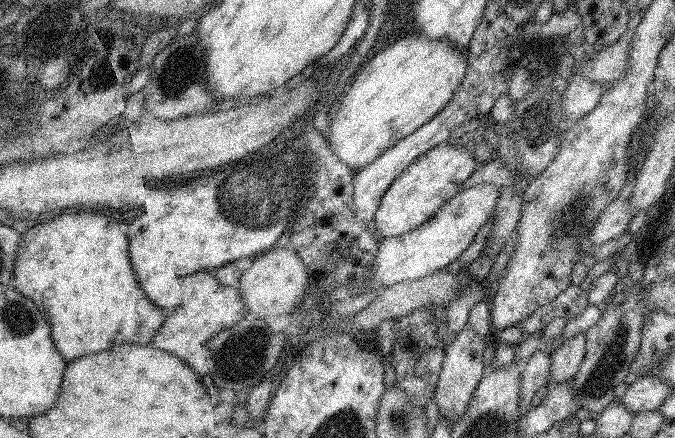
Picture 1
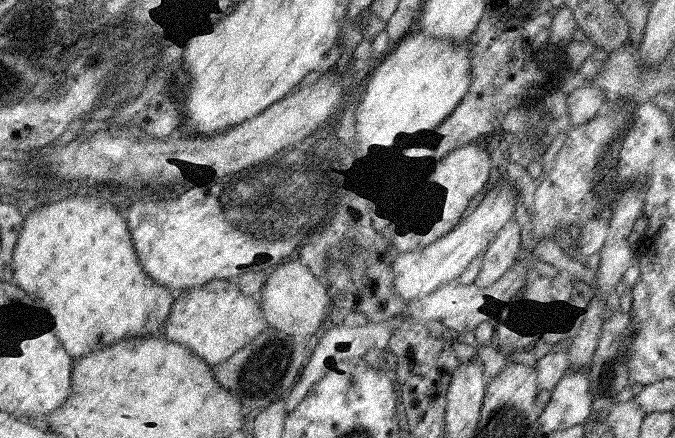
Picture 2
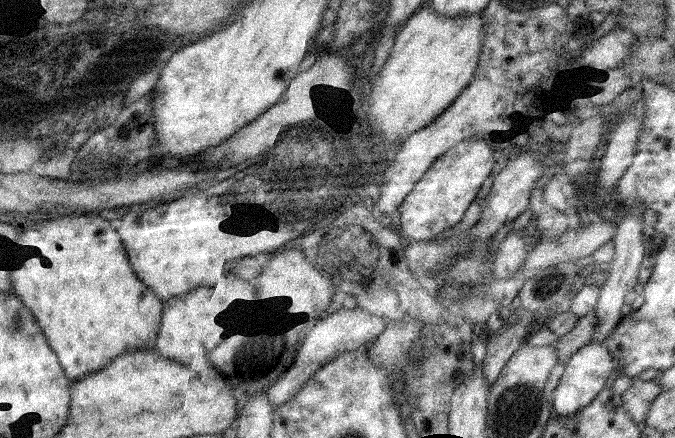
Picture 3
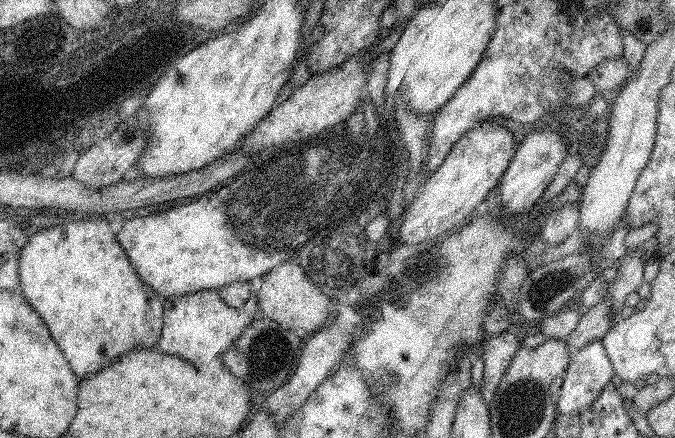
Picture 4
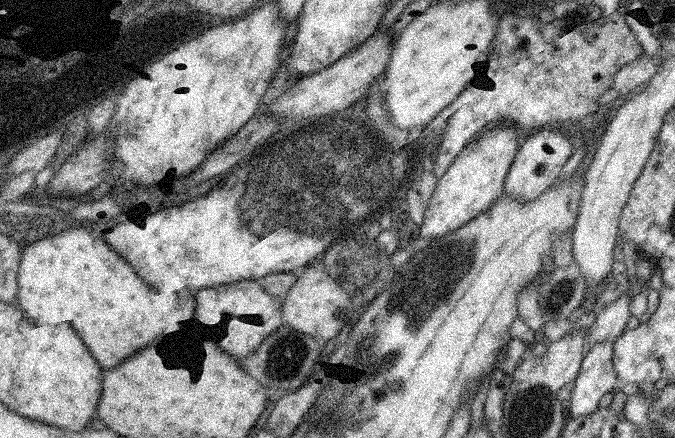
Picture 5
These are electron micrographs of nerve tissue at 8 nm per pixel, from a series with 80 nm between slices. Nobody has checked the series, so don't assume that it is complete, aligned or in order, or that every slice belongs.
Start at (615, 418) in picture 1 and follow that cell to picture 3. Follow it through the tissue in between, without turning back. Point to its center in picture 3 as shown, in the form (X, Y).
(636, 399)

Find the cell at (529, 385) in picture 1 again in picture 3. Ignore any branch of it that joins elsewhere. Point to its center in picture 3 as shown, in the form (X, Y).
(581, 334)

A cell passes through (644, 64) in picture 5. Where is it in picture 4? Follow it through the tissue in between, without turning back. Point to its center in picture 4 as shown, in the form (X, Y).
(611, 73)

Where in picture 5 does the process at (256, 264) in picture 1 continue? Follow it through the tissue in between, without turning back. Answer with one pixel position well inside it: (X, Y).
(317, 307)

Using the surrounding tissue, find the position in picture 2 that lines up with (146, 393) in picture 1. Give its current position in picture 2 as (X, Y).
(152, 386)

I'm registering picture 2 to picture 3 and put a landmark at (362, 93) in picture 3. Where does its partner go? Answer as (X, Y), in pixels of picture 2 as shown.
(365, 100)

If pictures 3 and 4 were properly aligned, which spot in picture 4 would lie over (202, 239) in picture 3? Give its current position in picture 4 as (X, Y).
(196, 243)

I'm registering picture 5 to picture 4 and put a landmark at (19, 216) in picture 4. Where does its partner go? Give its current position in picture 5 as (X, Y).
(8, 217)

